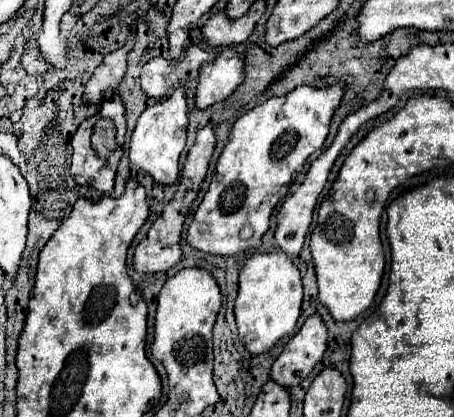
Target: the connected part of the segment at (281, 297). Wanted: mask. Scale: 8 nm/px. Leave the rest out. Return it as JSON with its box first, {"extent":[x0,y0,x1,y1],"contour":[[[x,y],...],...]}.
{"extent":[234,253,302,355],"contour":[[[254,253],[240,271],[238,297],[234,303],[236,325],[242,343],[254,355],[272,349],[284,335],[292,333],[302,307],[302,275],[292,259],[280,253]]]}

